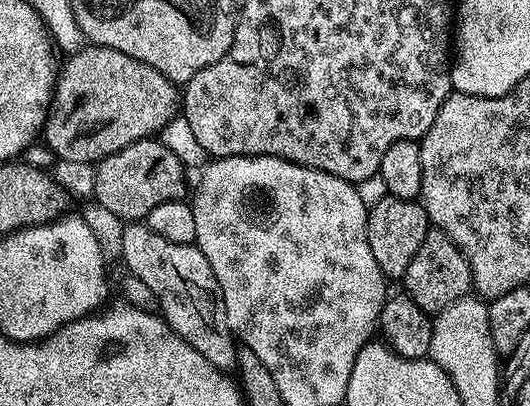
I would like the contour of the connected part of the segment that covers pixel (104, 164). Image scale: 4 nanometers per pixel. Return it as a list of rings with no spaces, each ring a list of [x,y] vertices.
[[[159,138],[140,140],[131,146],[123,146],[115,154],[98,160],[95,165],[97,173],[93,176],[93,192],[97,200],[113,216],[118,216],[121,222],[144,221],[155,206],[163,202],[182,199],[185,193],[184,164],[163,146]]]

